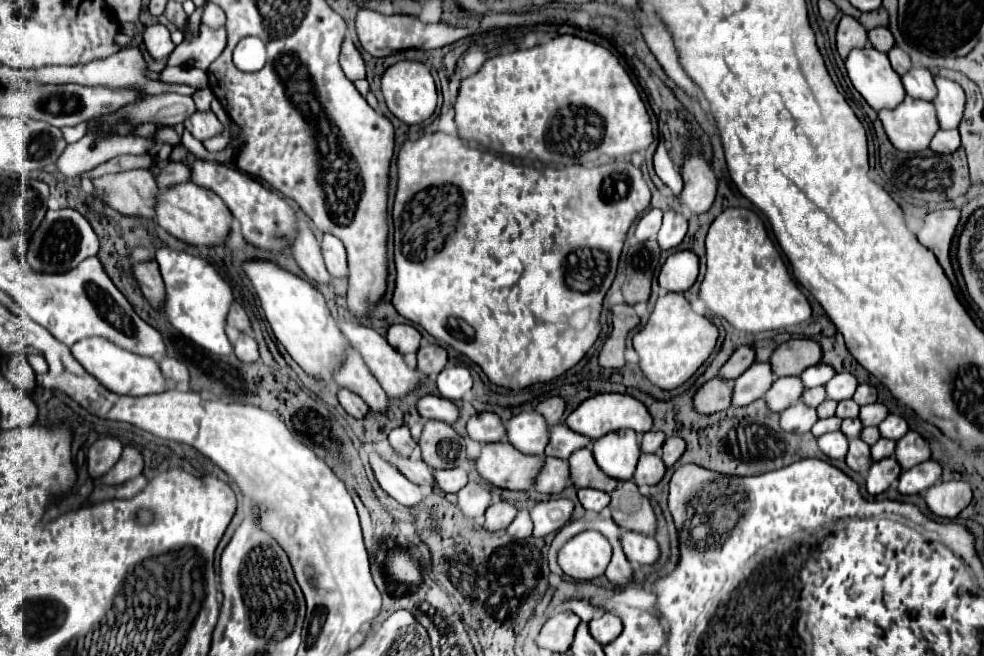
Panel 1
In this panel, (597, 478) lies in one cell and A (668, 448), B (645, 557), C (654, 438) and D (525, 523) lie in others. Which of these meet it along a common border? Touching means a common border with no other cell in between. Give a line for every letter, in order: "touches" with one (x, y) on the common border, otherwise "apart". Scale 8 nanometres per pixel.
A: apart
B: apart
C: apart
D: apart

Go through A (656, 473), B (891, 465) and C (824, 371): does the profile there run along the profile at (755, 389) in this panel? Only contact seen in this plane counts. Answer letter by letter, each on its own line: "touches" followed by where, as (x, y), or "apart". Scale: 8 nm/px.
A: apart
B: apart
C: apart

